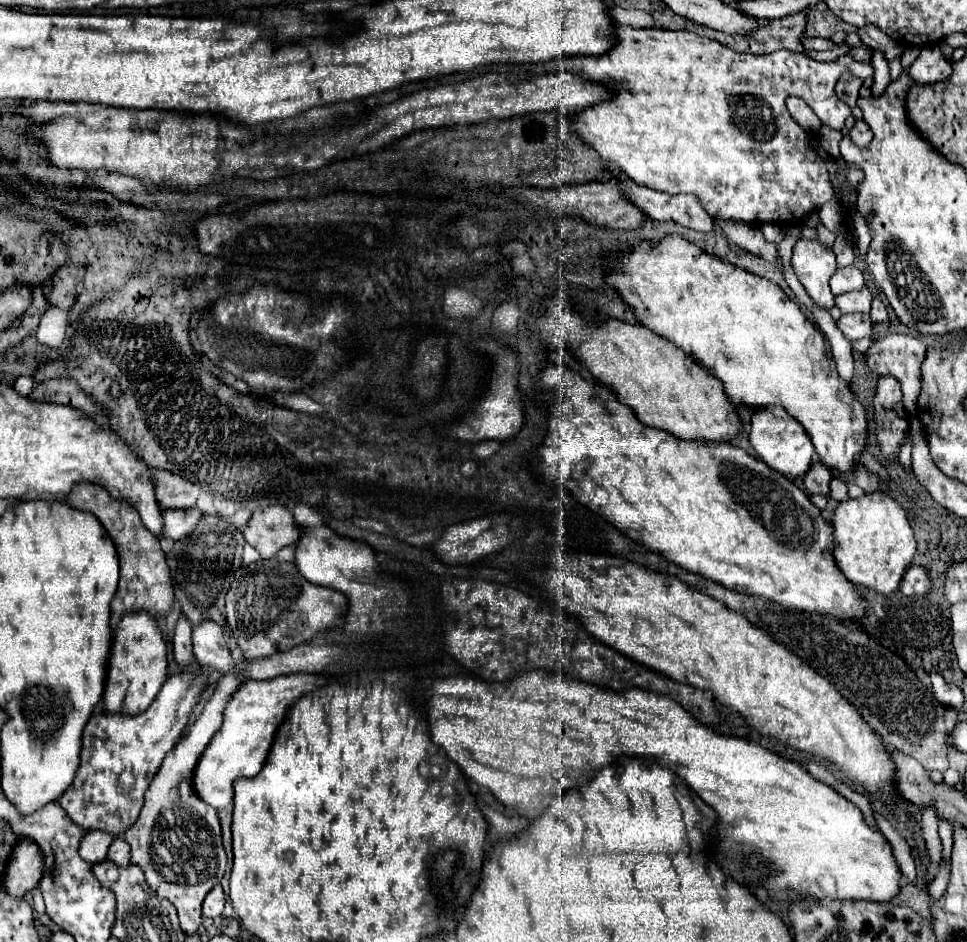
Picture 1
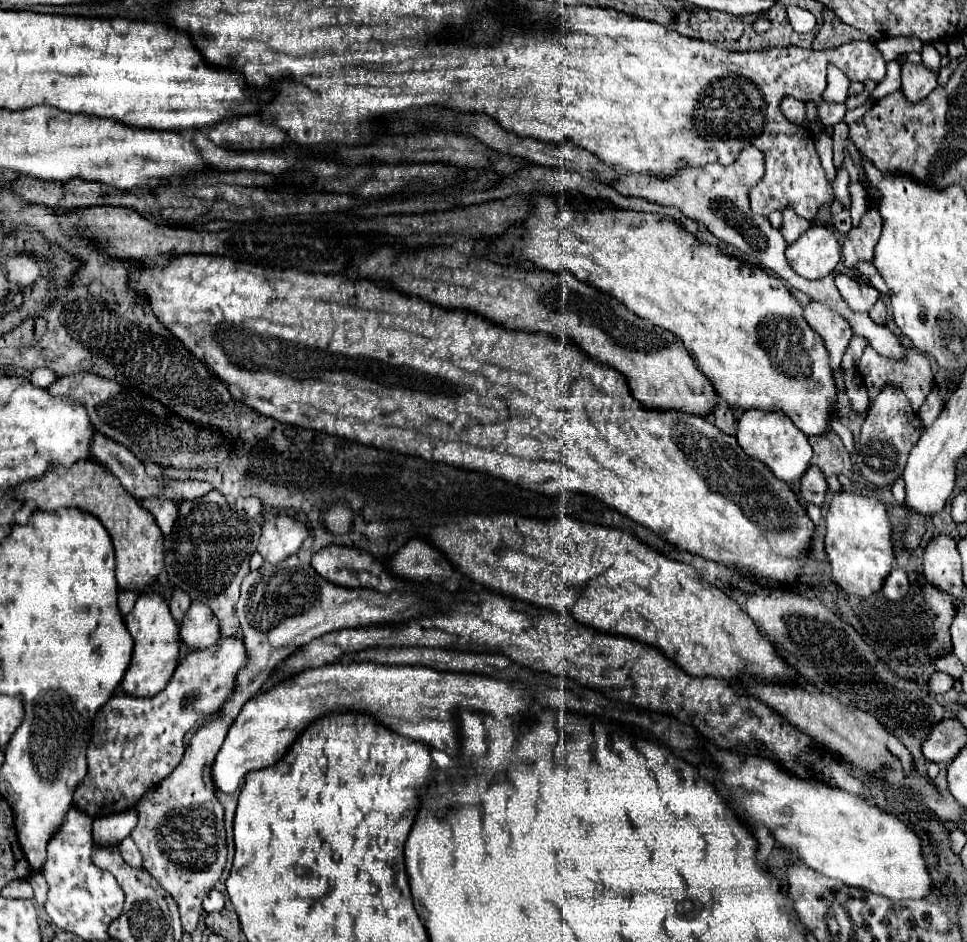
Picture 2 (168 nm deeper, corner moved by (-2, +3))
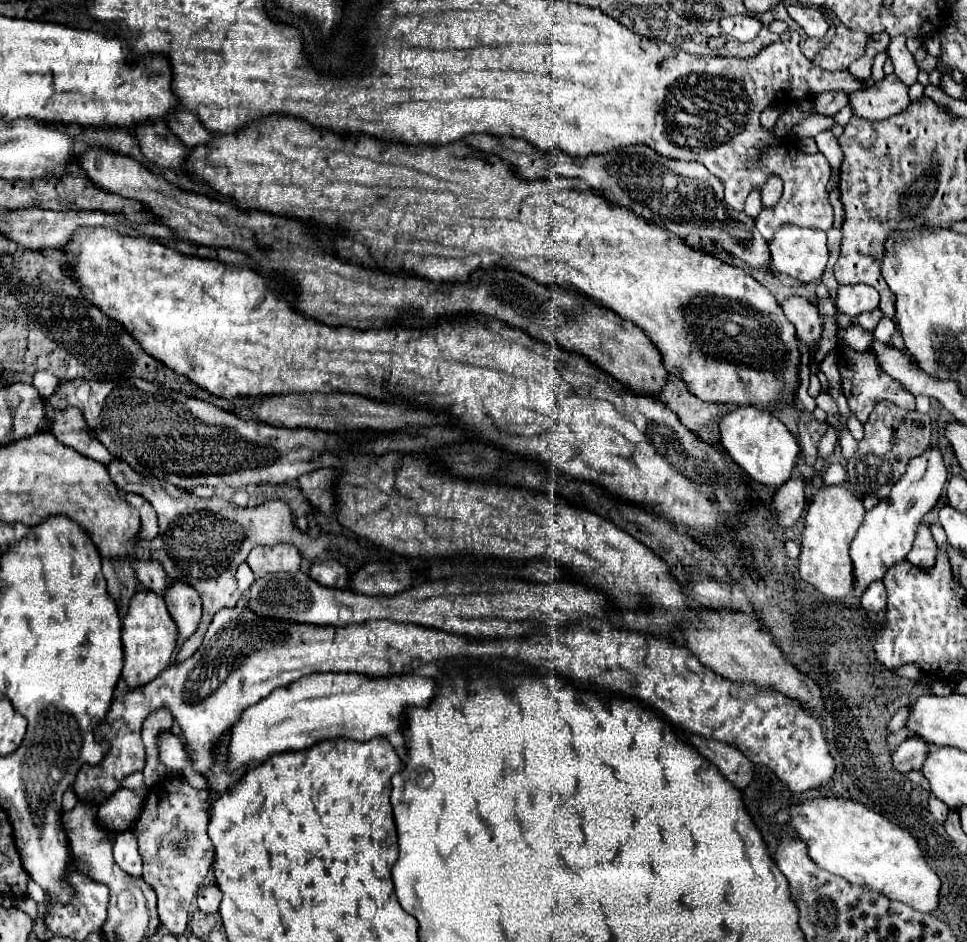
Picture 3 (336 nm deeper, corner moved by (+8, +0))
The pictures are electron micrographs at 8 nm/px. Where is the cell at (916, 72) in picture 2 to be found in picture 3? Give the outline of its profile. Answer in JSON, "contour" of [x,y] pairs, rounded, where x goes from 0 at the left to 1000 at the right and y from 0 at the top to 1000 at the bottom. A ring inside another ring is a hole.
{"contour":[[[925,79],[914,81],[908,89],[881,98],[877,110],[885,125],[896,127],[916,127],[925,121],[931,121],[941,110],[939,91],[935,91]]]}

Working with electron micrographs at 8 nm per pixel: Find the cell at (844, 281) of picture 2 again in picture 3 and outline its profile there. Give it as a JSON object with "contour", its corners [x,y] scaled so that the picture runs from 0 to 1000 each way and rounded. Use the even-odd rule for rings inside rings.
{"contour":[[[898,301],[869,304],[865,314],[865,327],[881,338],[885,338],[891,331],[902,331],[904,327],[908,327],[908,321],[910,312]]]}

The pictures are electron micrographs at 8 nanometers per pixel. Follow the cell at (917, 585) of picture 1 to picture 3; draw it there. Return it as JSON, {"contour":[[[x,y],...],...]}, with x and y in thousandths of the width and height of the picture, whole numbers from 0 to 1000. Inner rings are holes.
{"contour":[[[908,616],[902,622],[898,622],[898,626],[891,631],[889,641],[893,648],[900,650],[910,650],[916,645],[916,631],[914,631],[914,620]]]}

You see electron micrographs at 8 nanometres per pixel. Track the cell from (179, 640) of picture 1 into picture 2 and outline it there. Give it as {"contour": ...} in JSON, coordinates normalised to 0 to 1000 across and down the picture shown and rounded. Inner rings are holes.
{"contour":[[[180,625],[180,632],[178,632],[178,636],[176,636],[176,651],[180,653],[180,659],[186,663],[188,661],[188,657],[190,657],[190,653],[192,653],[192,649],[196,646],[196,634],[192,632],[192,627],[184,627],[184,625]]]}

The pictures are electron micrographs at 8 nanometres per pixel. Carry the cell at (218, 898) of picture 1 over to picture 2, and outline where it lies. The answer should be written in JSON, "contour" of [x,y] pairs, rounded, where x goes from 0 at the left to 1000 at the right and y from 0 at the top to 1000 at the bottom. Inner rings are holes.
{"contour":[[[217,944],[215,950],[211,952],[211,967],[221,969],[221,967],[228,967],[230,963],[232,963],[232,950],[225,944]]]}

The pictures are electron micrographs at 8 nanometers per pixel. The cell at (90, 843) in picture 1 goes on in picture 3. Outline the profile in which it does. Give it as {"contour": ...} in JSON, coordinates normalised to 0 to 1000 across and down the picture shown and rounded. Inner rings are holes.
{"contour":[[[134,837],[120,839],[101,860],[101,873],[118,883],[132,881],[145,866],[149,856],[149,841],[139,841]]]}

